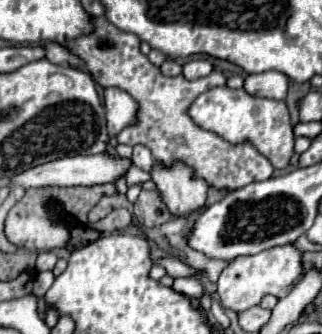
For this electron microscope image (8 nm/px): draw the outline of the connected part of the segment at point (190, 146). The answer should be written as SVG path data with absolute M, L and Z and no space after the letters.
M94 17L94 33L84 35L76 41L66 43L70 51L80 55L86 61L86 69L94 75L94 79L106 87L118 87L132 95L138 103L136 121L124 127L118 135L120 143L126 145L146 145L152 155L164 167L172 167L174 163L184 163L194 171L196 179L204 179L210 187L216 189L240 189L254 181L270 179L274 167L270 161L250 143L228 143L226 139L218 137L216 133L200 129L188 115L192 101L212 87L226 85L226 77L222 72L213 70L210 75L188 81L186 77L166 77L162 71L148 61L146 55L140 51L140 39L132 33L120 31L106 17Z

